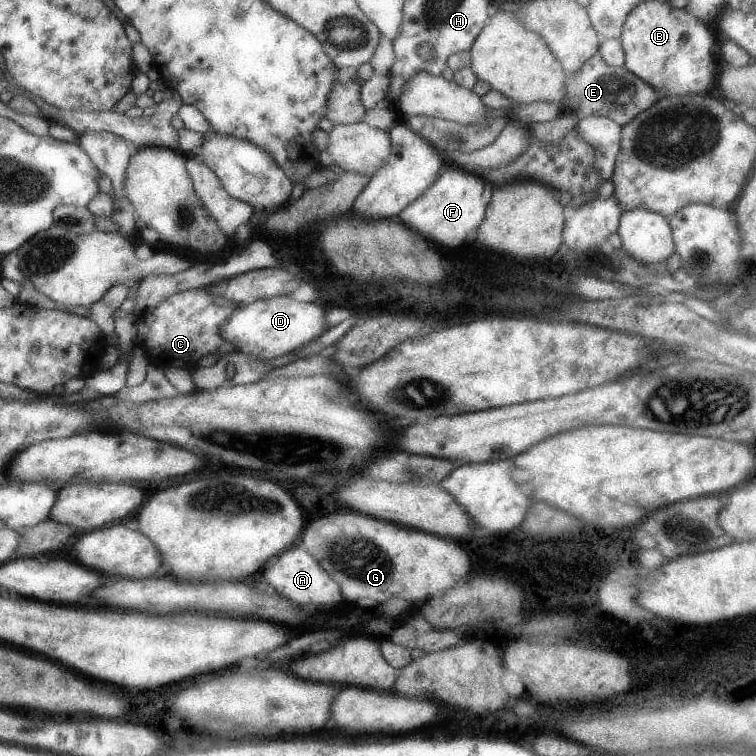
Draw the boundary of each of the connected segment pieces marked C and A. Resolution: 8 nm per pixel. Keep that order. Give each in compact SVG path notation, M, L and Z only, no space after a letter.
M205 288L177 292L165 298L157 308L135 318L137 336L135 345L139 346L150 364L165 367L179 367L193 370L202 355L215 354L217 357L232 353L233 344L225 342L220 326L229 318L236 307Z
M294 546L286 549L275 558L268 561L265 568L262 570L257 580L265 580L274 590L274 593L288 599L290 602L295 602L299 606L315 606L321 607L335 607L342 600L340 588L338 585L329 578L319 566L318 561L313 559L303 548Z

